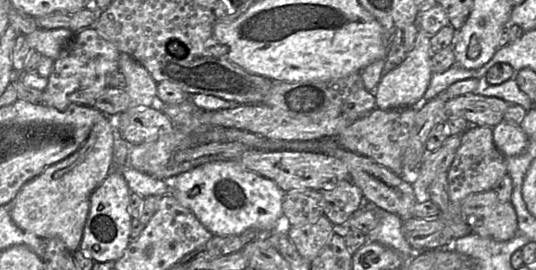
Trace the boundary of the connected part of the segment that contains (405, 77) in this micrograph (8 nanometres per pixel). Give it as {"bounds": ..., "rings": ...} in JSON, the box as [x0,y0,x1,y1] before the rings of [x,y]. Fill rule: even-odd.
{"bounds":[374,29,434,110],"rings":[[[418,29],[413,49],[409,52],[405,60],[381,78],[374,91],[377,109],[391,110],[414,106],[419,107],[421,105],[423,95],[429,87],[433,74],[431,60],[434,53],[430,47],[432,36],[425,30]]]}

